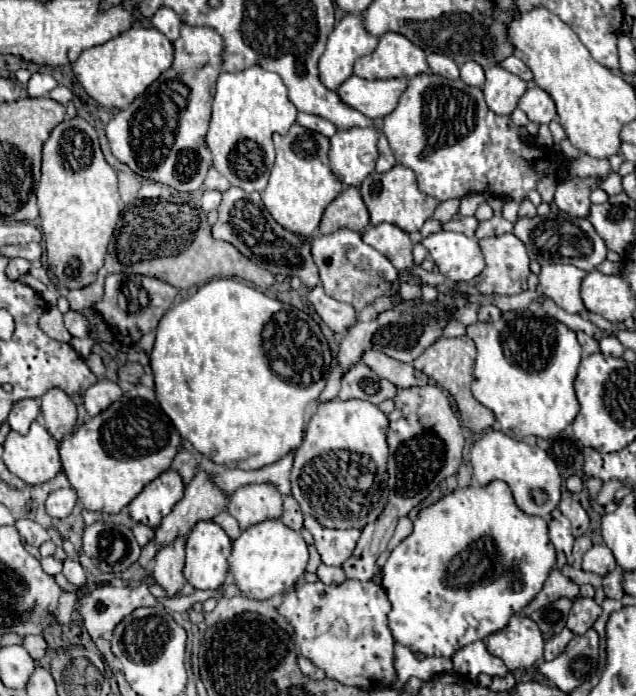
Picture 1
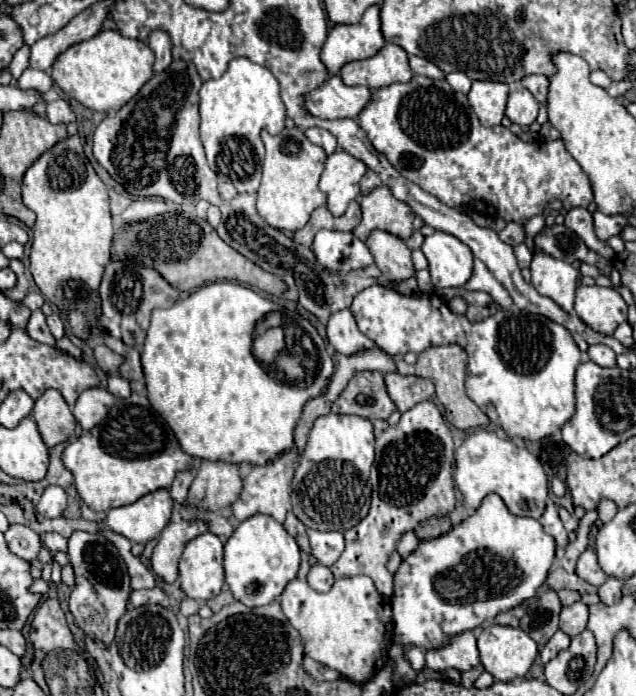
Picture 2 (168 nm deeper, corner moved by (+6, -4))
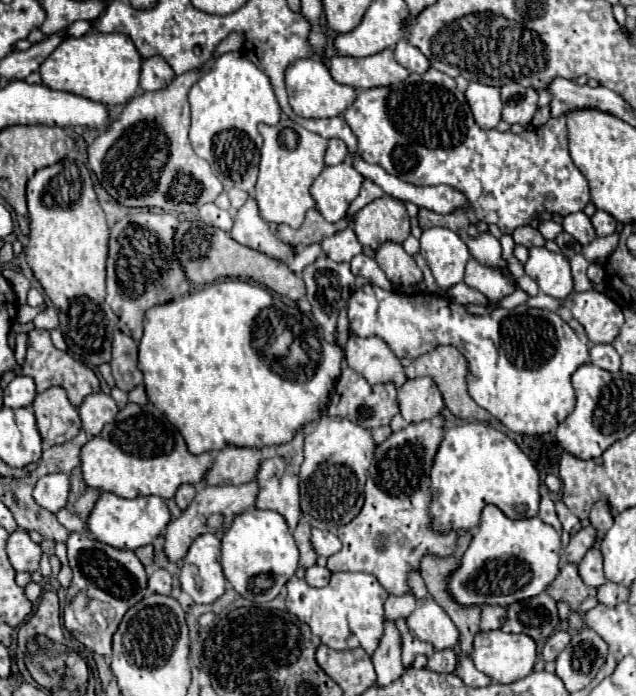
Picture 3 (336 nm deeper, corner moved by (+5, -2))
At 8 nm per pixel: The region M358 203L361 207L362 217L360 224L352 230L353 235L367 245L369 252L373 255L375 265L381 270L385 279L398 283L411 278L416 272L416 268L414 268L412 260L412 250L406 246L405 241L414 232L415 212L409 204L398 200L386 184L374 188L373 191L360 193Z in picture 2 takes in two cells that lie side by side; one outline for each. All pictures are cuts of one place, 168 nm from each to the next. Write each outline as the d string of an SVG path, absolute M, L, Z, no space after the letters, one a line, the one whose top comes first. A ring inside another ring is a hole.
M386 184L360 193L358 203L362 211L361 222L352 230L358 240L366 241L375 229L385 230L403 241L413 234L415 212L409 204L398 200Z
M375 229L371 231L364 243L367 245L367 248L369 248L371 255L373 255L375 265L381 270L382 276L385 276L385 279L388 281L394 281L396 283L406 281L416 272L412 260L412 250L410 250L410 248L406 246L406 242L398 238L398 236L385 232L385 230Z

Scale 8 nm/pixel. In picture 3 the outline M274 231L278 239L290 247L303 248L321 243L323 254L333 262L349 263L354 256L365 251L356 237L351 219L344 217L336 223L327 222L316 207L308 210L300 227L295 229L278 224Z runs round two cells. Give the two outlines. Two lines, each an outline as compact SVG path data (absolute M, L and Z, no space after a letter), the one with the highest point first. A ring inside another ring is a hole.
M315 207L308 210L304 223L300 227L295 229L286 224L278 224L274 231L278 239L289 244L290 247L303 248L311 244L322 243L324 238L333 236L349 226L352 226L352 220L348 217L336 223L327 222Z
M352 226L341 232L336 232L333 236L324 238L321 247L326 257L338 263L349 263L354 256L365 251Z

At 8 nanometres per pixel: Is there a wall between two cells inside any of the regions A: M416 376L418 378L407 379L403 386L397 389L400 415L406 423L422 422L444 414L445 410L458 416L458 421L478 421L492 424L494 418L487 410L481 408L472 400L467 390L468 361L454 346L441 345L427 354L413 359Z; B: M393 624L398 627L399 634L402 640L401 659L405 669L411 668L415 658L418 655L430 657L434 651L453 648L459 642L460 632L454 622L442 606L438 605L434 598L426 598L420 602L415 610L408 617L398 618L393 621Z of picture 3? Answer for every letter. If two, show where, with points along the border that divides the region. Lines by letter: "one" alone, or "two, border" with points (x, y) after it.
A: two, border (420, 377), (428, 376), (433, 381), (441, 393), (445, 409)
B: two, border (405, 619), (407, 629), (415, 637), (427, 641), (435, 650)

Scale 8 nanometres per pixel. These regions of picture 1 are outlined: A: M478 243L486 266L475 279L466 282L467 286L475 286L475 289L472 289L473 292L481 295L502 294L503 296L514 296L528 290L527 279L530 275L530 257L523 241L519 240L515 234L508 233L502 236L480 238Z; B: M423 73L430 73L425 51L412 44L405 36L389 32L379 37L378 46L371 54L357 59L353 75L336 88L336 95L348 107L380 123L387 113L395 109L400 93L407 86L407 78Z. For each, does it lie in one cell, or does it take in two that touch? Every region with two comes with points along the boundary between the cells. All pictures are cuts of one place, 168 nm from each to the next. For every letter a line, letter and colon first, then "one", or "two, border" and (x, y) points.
A: one
B: two, border (353, 75), (355, 74), (366, 79), (390, 77), (404, 77), (406, 79)

